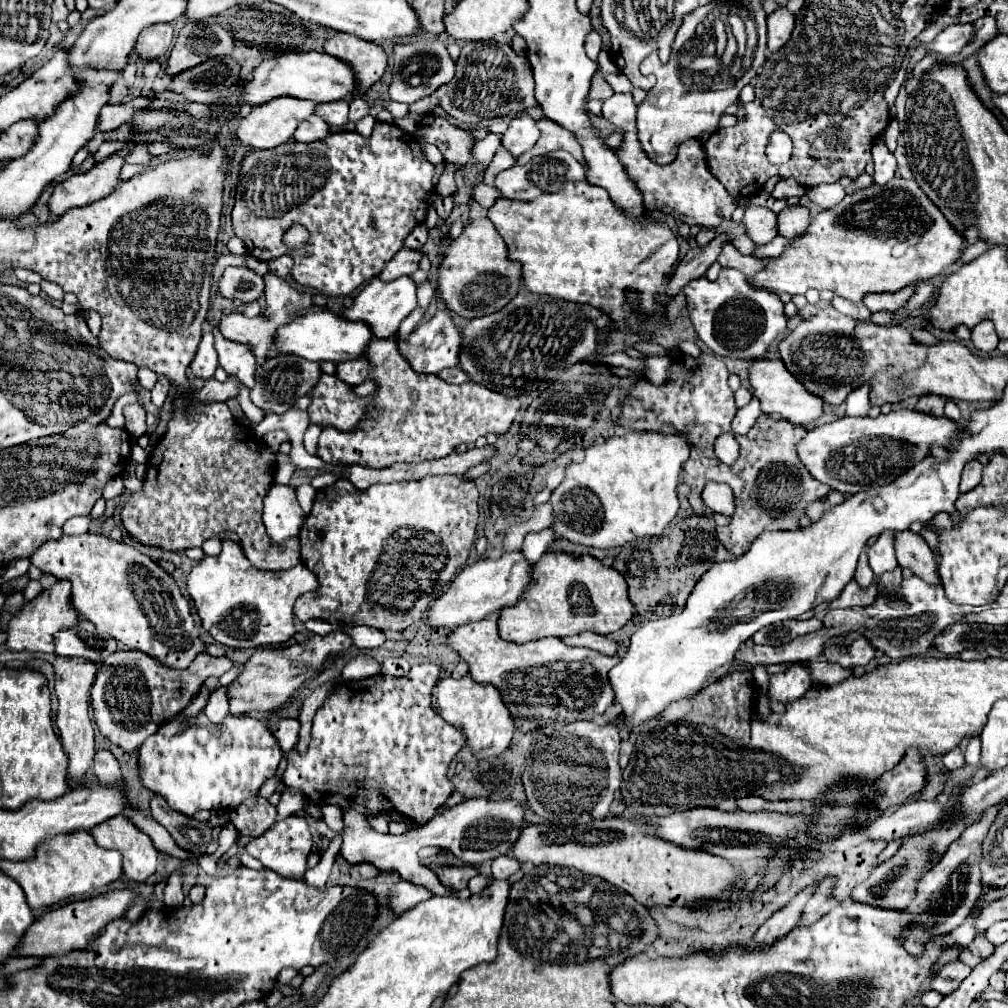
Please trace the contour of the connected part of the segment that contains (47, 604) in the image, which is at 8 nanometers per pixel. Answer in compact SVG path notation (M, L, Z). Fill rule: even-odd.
M57 581L53 587L47 587L37 595L33 601L27 601L17 615L9 621L7 627L7 647L21 651L41 651L51 653L53 651L53 633L61 629L71 629L77 625L77 613L71 605L71 583L69 581Z

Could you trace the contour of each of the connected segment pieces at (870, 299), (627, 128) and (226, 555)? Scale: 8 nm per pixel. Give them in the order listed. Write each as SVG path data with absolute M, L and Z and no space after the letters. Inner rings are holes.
M911 283L897 293L879 293L879 295L873 293L873 295L867 295L863 299L863 303L869 307L871 313L875 313L875 311L897 311L897 309L907 305L911 295L915 293L915 287L917 287L917 283Z
M615 93L611 99L602 104L602 112L607 116L614 116L614 124L620 124L623 131L623 145L617 153L621 163L625 165L625 171L629 177L637 183L639 191L643 193L645 207L649 211L661 211L665 215L675 217L677 221L683 221L687 225L699 225L705 229L715 229L731 217L731 213L737 209L737 201L729 197L725 187L711 175L707 163L705 163L705 151L703 145L697 139L685 141L679 147L679 155L671 165L657 165L653 163L641 149L637 141L637 129L635 129L635 113L637 105L633 103L633 97L629 93Z
M231 539L223 541L223 551L217 557L203 557L197 561L187 577L187 591L195 601L203 629L209 631L215 641L231 649L251 649L289 641L295 635L295 599L317 587L317 577L305 565L295 565L289 571L261 571L253 567L243 549Z

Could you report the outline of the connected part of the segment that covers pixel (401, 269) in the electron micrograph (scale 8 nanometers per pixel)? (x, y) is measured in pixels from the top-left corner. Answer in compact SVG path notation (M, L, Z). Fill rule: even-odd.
M401 249L399 253L395 253L395 257L381 269L379 279L383 281L393 281L399 279L403 275L411 275L415 269L419 269L419 259L421 259L421 251L413 251L413 249Z

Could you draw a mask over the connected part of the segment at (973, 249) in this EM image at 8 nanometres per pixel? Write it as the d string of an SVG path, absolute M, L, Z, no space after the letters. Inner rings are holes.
M973 243L973 245L965 245L963 251L961 251L961 257L957 259L957 263L961 265L961 263L969 263L969 261L973 261L973 259L979 257L987 247L989 247L989 243Z

